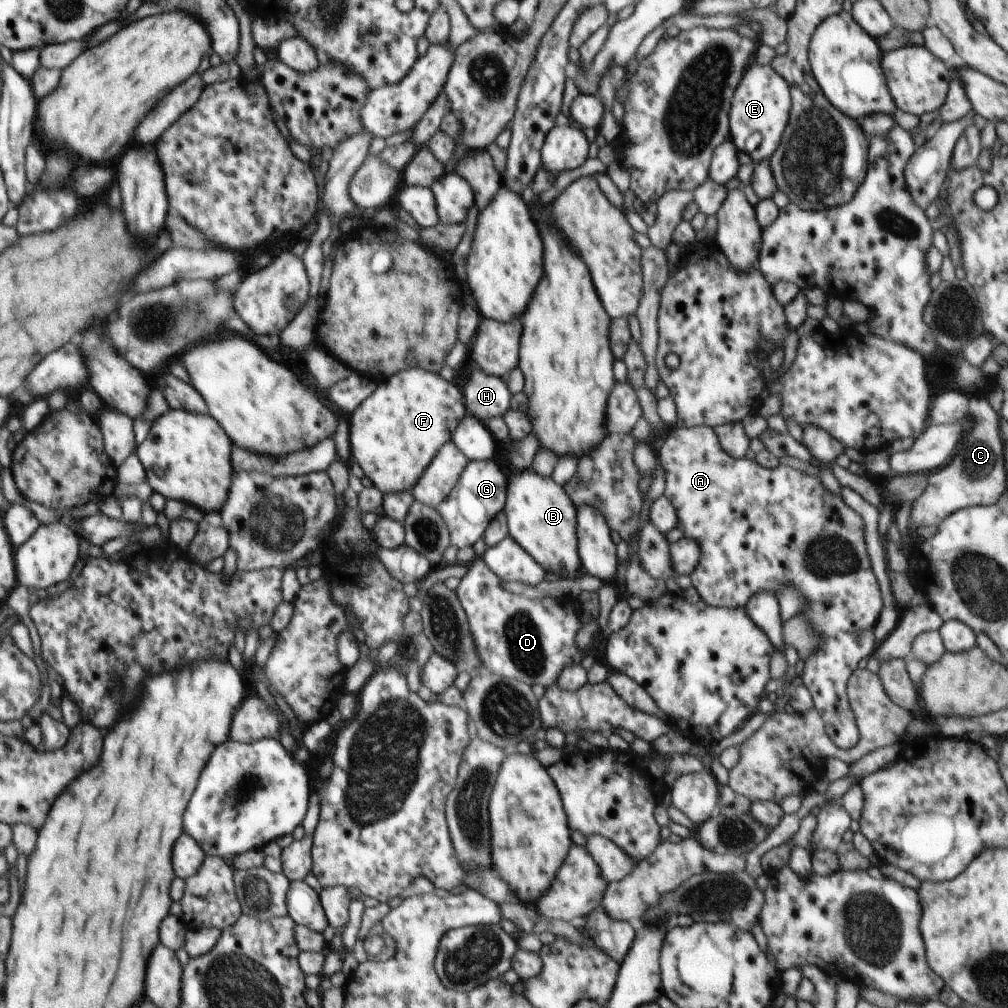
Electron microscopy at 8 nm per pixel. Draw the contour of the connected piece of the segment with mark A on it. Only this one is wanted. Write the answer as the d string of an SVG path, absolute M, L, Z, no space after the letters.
M700 425L695 427L678 427L670 428L666 435L662 436L657 443L658 463L661 463L666 473L666 488L664 496L670 500L677 512L679 522L677 527L684 530L684 537L696 539L701 548L701 559L692 574L688 576L692 585L701 596L702 602L710 607L738 608L745 607L748 599L756 593L768 591L774 593L784 585L794 585L795 589L803 592L807 596L807 608L800 615L804 615L813 626L817 637L819 638L819 648L810 658L805 660L804 673L801 676L804 685L810 691L814 701L814 708L823 716L825 729L832 742L838 748L849 749L856 746L859 741L859 728L855 721L855 714L849 703L847 695L847 686L849 678L858 669L858 664L862 658L873 656L878 643L875 641L875 626L883 609L883 598L881 595L879 582L872 571L870 557L866 551L866 542L864 541L864 521L862 517L848 507L840 494L828 493L822 485L821 478L816 475L806 474L803 471L796 470L789 466L779 464L776 468L769 469L760 466L755 460L732 458L720 446L717 434L712 427Z

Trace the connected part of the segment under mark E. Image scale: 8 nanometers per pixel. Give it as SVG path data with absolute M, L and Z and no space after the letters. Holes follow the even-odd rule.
M753 59L745 70L731 100L729 129L732 142L740 152L749 154L755 164L762 160L770 160L788 126L791 106L790 87L784 77L781 77L770 63L760 64ZM756 132L762 134L762 142L758 144L755 151L748 152L746 140Z

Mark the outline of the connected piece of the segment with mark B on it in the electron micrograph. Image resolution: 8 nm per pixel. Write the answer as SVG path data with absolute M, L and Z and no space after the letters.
M532 470L518 471L512 479L507 478L506 515L509 536L512 537L542 568L548 573L560 574L562 579L574 581L583 569L578 552L577 510L563 487L558 486L553 478L546 478Z

